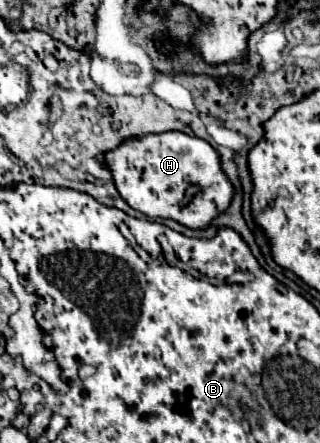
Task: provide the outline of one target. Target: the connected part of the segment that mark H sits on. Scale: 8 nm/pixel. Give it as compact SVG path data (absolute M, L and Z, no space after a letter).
M164 131L164 133L148 133L132 139L124 139L120 147L104 153L104 163L112 175L112 181L120 193L120 197L136 211L146 217L162 217L174 219L190 229L202 229L210 225L210 221L220 215L232 199L232 185L220 169L218 153L204 139L190 137L180 131Z

